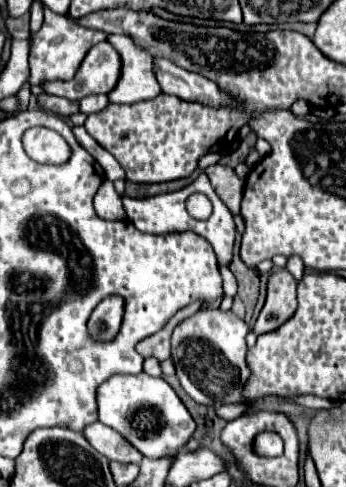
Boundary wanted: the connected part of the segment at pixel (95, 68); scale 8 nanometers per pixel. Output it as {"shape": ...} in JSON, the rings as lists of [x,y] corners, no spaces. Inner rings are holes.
{"shape":[[[109,42],[95,44],[83,58],[77,74],[71,80],[45,82],[49,94],[69,100],[81,100],[91,94],[107,94],[115,88],[121,76],[121,58]]]}

